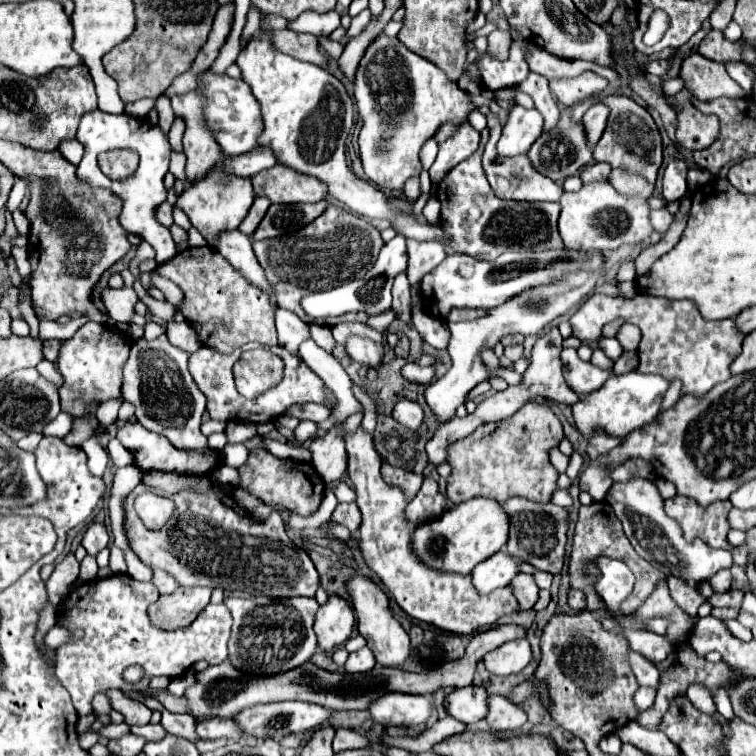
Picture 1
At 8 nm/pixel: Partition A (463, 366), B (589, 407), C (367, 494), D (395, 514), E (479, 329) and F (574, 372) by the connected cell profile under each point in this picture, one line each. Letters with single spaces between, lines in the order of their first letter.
A E
B
C D
F

